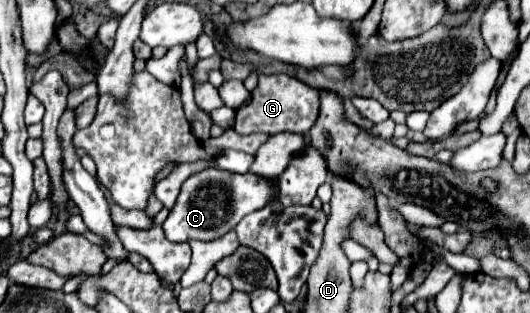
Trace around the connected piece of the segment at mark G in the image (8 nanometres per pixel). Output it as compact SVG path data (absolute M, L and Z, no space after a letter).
M289 74L261 76L259 86L253 90L251 102L237 110L235 132L239 132L239 134L253 134L253 132L307 134L311 130L311 126L315 124L317 114L319 114L319 90L307 86L305 82L301 82Z

